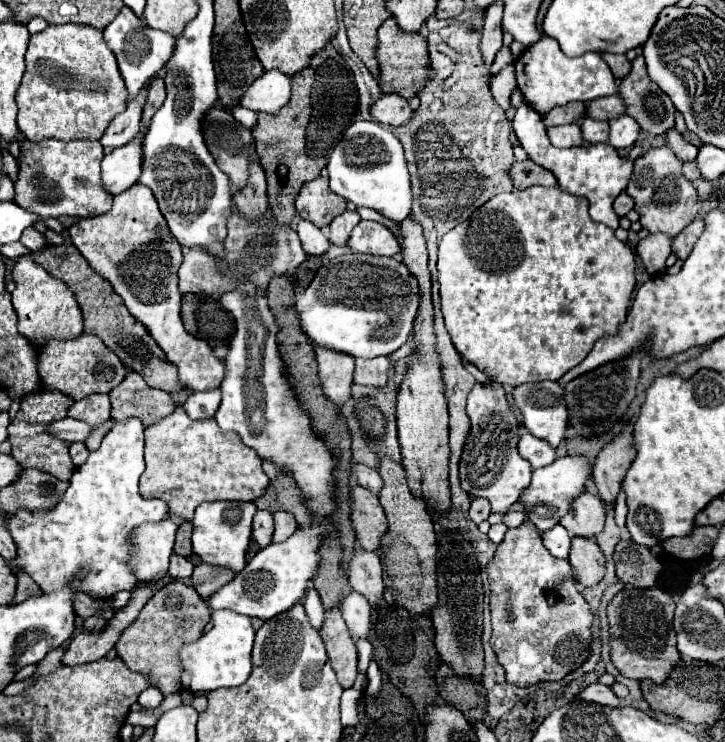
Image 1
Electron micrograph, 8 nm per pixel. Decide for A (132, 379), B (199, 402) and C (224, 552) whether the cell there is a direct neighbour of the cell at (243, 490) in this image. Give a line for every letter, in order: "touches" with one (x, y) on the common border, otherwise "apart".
A: touches (162, 417)
B: touches (192, 417)
C: touches (219, 500)

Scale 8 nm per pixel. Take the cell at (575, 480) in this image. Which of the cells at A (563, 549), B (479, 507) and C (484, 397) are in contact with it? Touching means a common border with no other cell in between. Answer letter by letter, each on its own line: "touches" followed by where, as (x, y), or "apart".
A: touches (550, 527)
B: apart
C: touches (526, 485)

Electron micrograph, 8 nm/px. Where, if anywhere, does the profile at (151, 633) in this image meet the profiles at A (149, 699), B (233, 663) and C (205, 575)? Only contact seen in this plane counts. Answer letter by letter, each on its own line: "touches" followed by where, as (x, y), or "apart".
A: touches (158, 689)
B: touches (180, 659)
C: touches (196, 591)

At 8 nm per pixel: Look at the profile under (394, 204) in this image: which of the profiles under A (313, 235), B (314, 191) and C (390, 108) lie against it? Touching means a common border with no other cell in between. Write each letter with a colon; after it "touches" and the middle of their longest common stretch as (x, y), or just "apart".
A: apart
B: touches (330, 189)
C: touches (383, 124)

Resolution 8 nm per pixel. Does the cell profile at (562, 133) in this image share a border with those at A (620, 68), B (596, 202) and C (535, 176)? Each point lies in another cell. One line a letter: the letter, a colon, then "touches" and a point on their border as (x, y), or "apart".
A: apart
B: touches (560, 147)
C: apart

